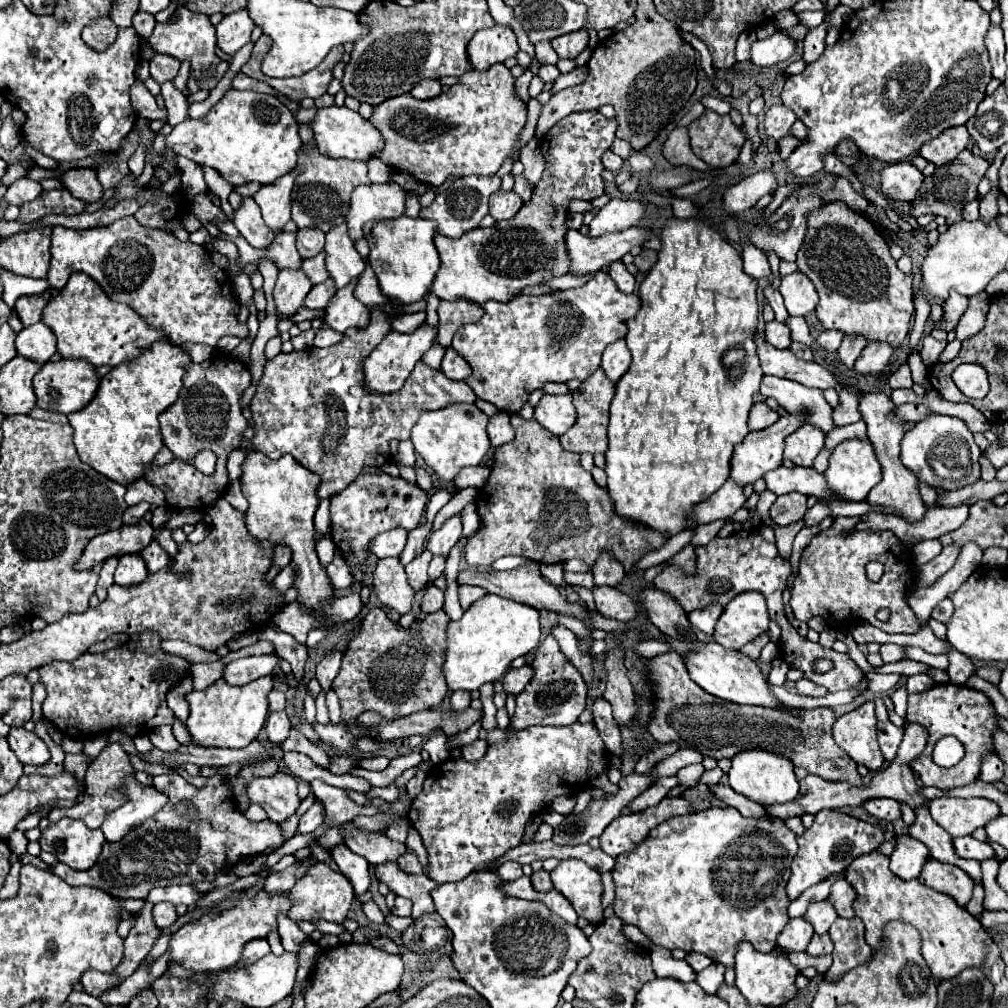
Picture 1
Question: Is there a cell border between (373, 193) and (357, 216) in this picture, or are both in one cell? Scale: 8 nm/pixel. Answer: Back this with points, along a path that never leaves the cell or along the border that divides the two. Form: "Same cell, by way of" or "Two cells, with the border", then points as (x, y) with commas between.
Same cell, by way of (366, 205)

